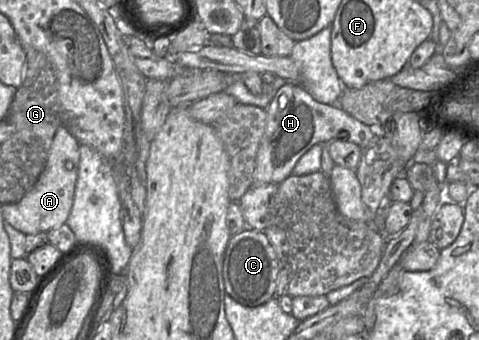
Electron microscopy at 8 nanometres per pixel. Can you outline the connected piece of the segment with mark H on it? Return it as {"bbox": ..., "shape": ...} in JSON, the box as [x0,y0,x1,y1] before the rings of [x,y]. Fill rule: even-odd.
{"bbox":[253,83,380,184],"shape":[[[286,83],[279,88],[274,98],[266,109],[267,118],[265,131],[260,142],[257,155],[256,166],[253,174],[253,184],[275,183],[281,184],[287,177],[292,175],[292,170],[298,160],[315,144],[329,144],[339,138],[339,132],[344,130],[348,133],[347,141],[359,145],[361,148],[374,144],[380,137],[377,129],[369,127],[358,121],[347,112],[342,110],[337,104],[326,105],[316,101],[299,84]]]}

